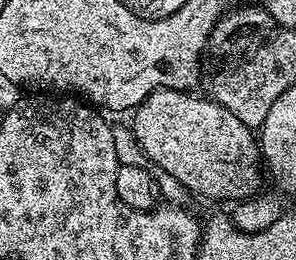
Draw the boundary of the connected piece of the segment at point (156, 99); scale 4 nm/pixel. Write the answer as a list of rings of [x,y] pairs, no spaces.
[[[171,88],[151,92],[132,112],[131,130],[139,149],[149,159],[150,164],[162,176],[170,175],[181,187],[186,187],[193,195],[202,195],[205,199],[233,199],[245,201],[261,187],[263,160],[261,148],[254,132],[235,113],[223,109],[223,105],[214,103],[212,98],[200,99],[197,93],[173,91]]]

